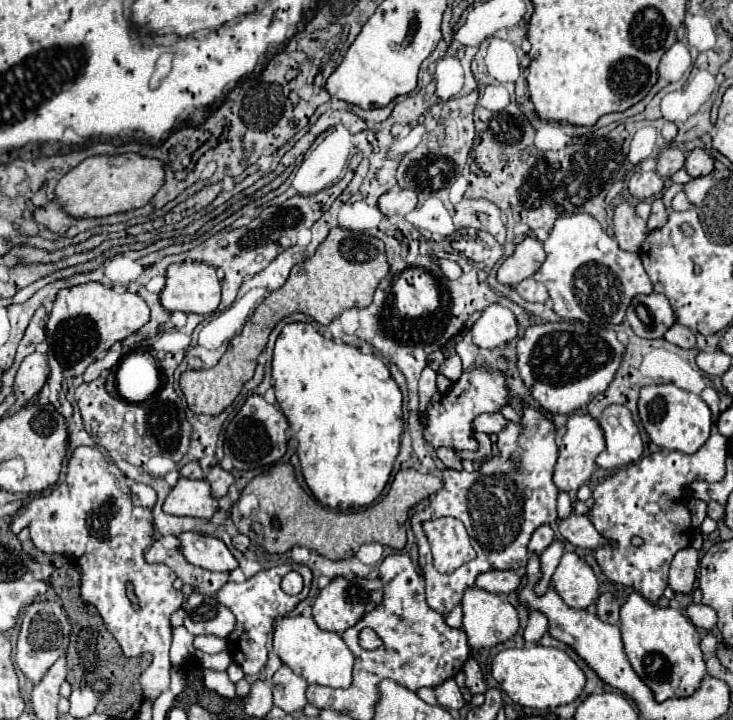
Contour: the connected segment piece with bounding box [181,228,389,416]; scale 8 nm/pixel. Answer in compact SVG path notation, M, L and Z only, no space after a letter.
M333 228L327 240L319 244L317 252L305 262L293 266L287 282L259 304L259 308L247 320L243 332L229 342L229 348L217 366L181 374L181 390L187 398L189 410L193 414L217 416L231 406L243 384L253 378L257 356L265 350L267 338L279 320L289 314L303 312L319 324L329 324L347 308L365 308L371 304L373 292L387 272L389 264L385 260L385 246L381 240L367 234Z

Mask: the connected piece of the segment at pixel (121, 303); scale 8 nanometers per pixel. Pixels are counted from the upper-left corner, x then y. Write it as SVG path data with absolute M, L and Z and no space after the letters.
M97 282L81 284L69 290L61 290L53 304L47 320L47 342L49 342L49 404L55 406L59 414L73 414L71 404L61 390L61 380L79 376L91 366L103 352L107 352L115 342L125 340L149 322L147 302L129 290L107 288Z

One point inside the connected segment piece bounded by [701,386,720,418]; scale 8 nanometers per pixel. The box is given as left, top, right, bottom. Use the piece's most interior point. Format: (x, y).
(709, 394)

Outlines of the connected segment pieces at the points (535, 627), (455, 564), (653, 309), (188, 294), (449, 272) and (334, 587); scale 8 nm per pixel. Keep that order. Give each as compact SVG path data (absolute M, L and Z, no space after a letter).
M531 610L525 632L523 632L523 640L527 644L537 644L547 628L549 628L549 620L545 618L545 614L541 614L539 610Z
M439 518L423 524L433 550L433 564L439 572L453 572L475 554L465 526L457 518Z
M663 294L635 296L627 310L627 320L633 332L641 338L663 338L665 330L677 322L669 300Z
M181 262L181 264L171 264L167 270L167 284L165 290L161 292L161 304L165 310L175 312L195 312L195 314L205 314L211 316L221 302L221 280L217 276L217 268L209 266L205 262Z
M439 260L439 266L441 266L447 280L455 280L455 278L461 276L461 268L451 260Z
M333 580L329 586L325 586L319 592L313 604L313 618L321 630L341 634L363 618L369 598L371 598L371 608L373 608L381 602L381 596L383 596L383 590L381 590L379 580Z

